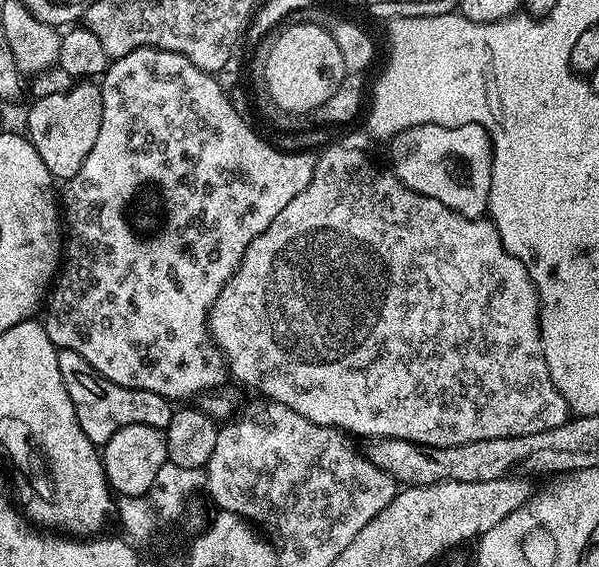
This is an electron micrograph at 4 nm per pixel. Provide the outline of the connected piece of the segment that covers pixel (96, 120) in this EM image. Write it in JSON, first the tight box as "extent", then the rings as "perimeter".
{"extent":[25,79,104,183],"perimeter":[[[82,79],[72,88],[60,91],[60,95],[39,97],[33,103],[26,113],[25,136],[36,147],[40,159],[44,159],[51,178],[65,183],[84,167],[84,159],[88,159],[96,135],[100,135],[100,119],[104,115],[101,88],[93,80]]]}

